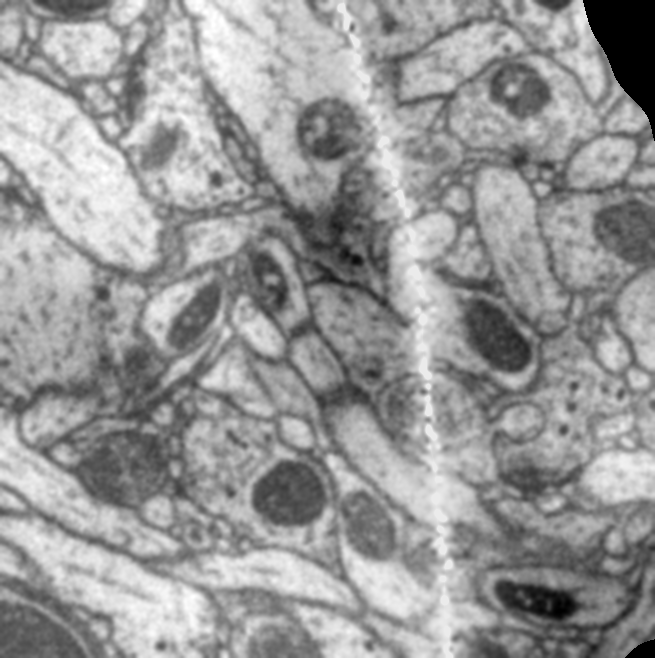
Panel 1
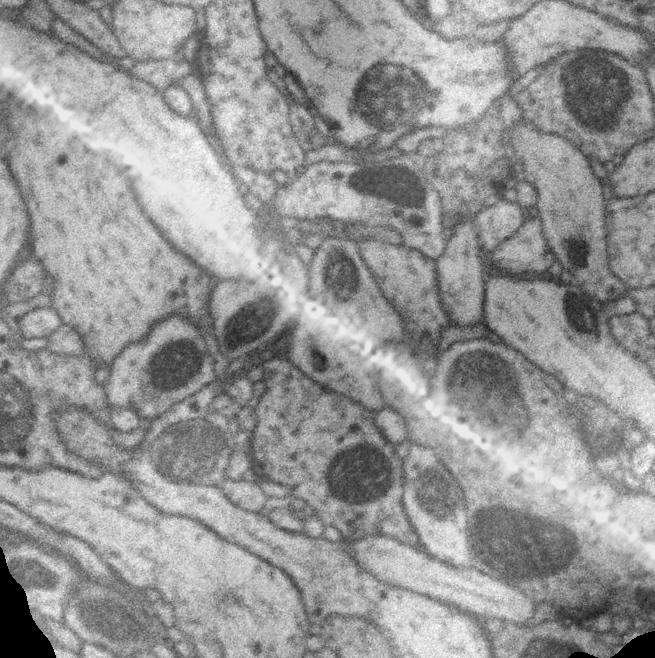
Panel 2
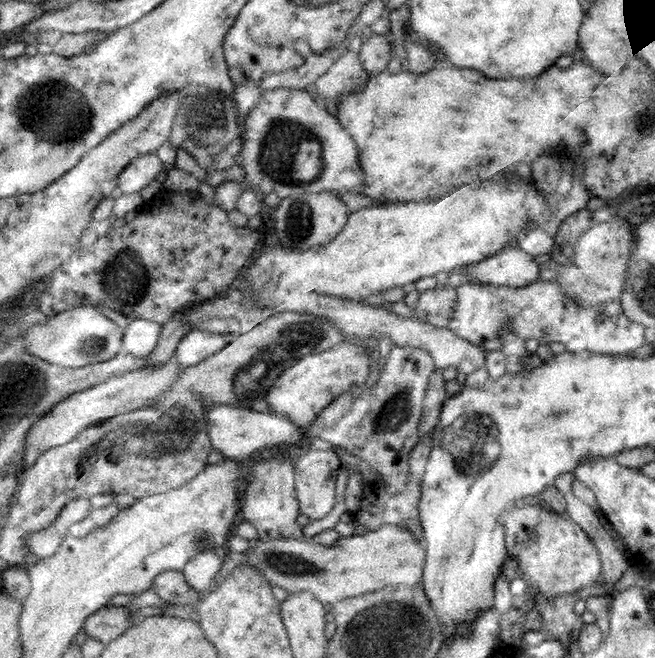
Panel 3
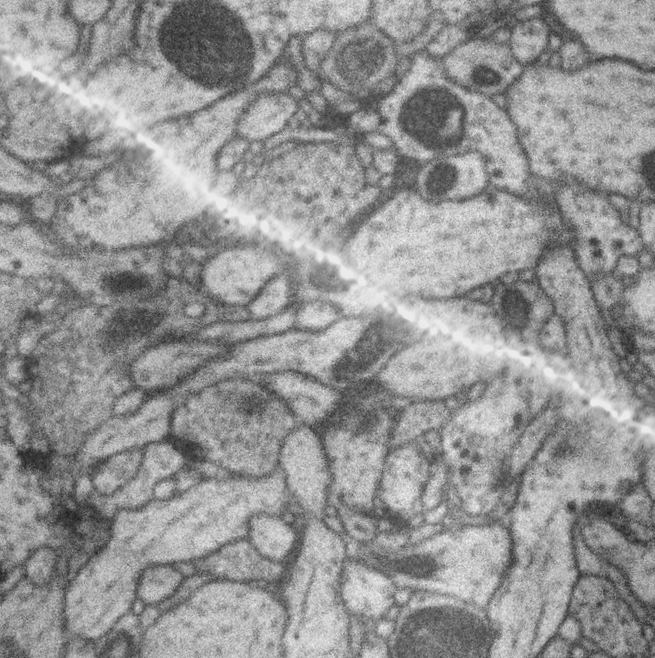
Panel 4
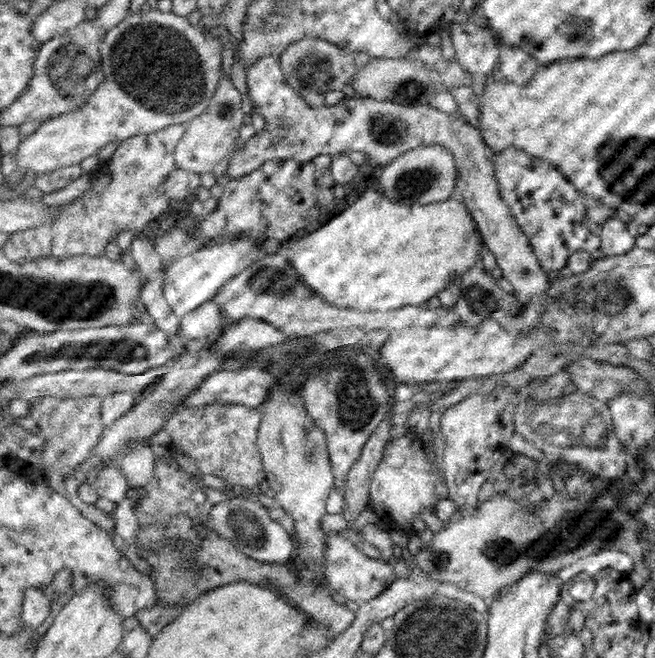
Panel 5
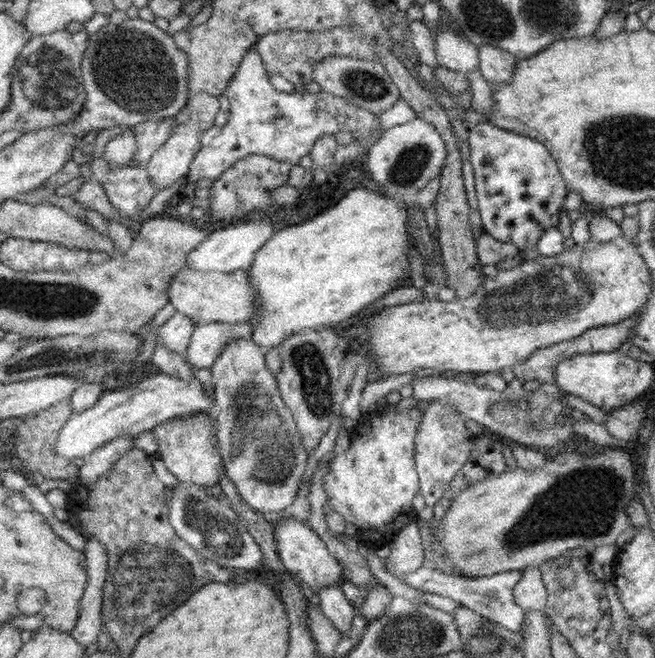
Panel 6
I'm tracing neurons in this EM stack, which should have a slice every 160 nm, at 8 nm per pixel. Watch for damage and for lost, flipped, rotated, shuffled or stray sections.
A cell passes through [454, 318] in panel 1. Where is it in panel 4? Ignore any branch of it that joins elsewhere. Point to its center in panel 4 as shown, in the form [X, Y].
[196, 525]

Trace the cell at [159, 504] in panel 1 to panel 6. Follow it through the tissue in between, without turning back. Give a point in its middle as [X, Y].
[174, 160]

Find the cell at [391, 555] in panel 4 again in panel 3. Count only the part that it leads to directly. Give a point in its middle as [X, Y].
[391, 556]

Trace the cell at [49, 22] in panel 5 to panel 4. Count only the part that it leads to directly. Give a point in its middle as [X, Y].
[89, 8]

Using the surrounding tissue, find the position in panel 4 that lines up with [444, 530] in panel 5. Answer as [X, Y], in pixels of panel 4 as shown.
[453, 540]

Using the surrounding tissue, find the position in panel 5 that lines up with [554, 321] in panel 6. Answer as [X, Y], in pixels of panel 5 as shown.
[598, 332]

